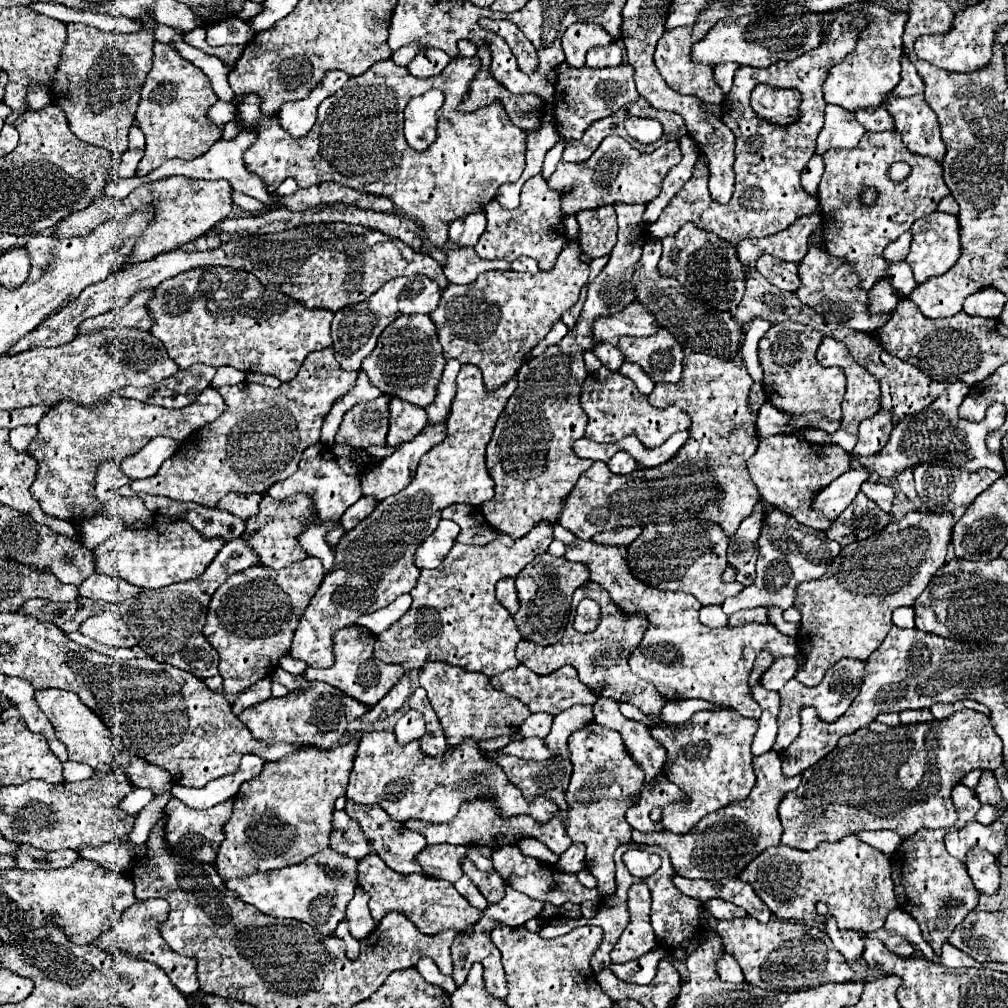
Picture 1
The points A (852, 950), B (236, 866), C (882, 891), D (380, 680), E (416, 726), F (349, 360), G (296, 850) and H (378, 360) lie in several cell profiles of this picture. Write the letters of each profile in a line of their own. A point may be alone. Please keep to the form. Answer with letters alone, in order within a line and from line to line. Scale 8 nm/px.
A
B G
C
D
E
F
H

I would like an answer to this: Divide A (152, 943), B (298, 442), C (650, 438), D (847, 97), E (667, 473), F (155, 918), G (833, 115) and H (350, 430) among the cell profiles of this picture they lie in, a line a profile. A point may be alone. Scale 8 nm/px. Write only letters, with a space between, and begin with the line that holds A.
A F
B
C
D
E
G
H

